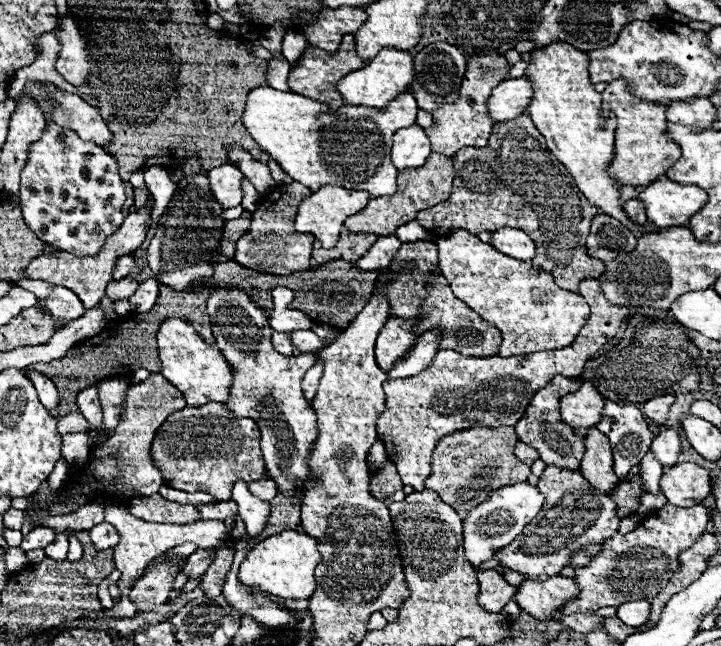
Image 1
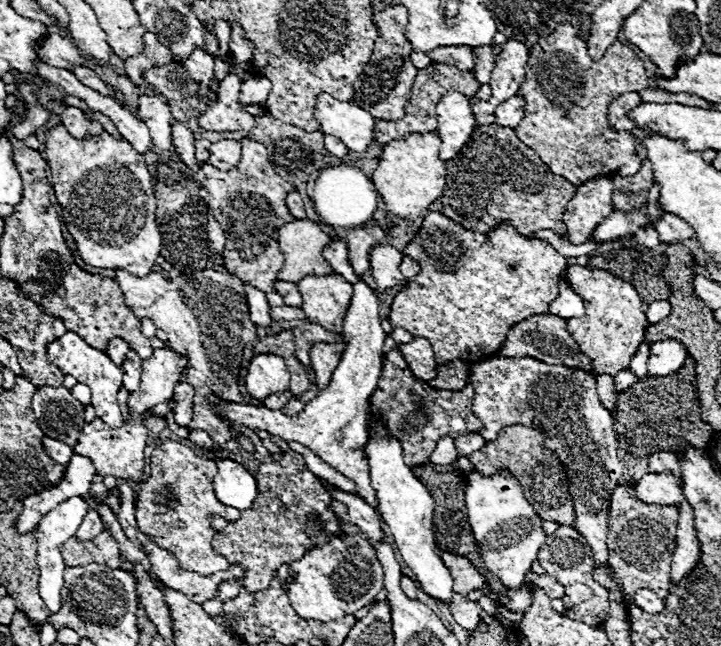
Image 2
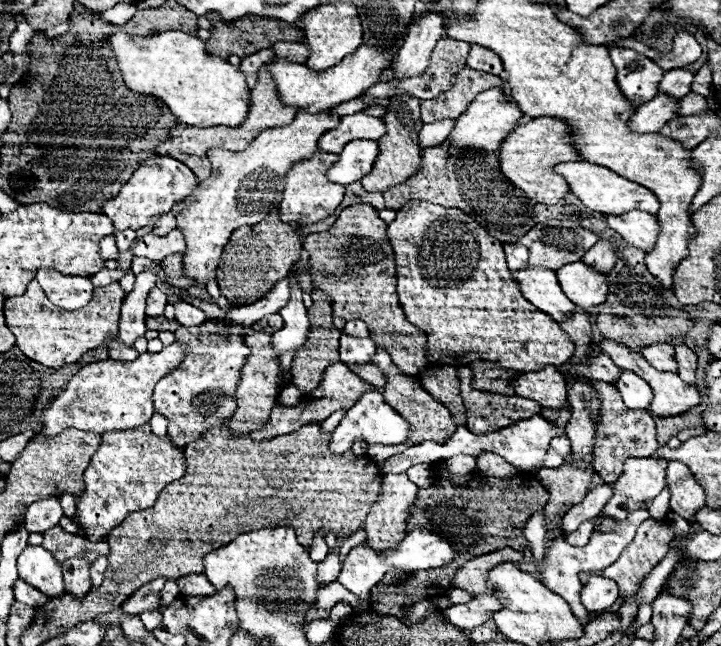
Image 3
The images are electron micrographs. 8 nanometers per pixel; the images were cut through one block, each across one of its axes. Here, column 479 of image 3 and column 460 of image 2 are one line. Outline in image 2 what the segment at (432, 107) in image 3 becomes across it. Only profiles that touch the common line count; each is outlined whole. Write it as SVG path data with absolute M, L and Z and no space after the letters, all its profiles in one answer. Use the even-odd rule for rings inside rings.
M430 64L422 70L418 70L418 76L416 76L416 82L414 82L414 88L412 88L412 96L410 96L410 102L406 104L406 110L404 110L404 116L394 122L394 134L412 134L412 132L432 132L436 130L436 104L440 100L440 96L446 94L446 90L454 90L454 92L460 92L464 94L466 98L474 100L476 98L476 92L480 90L480 84L474 82L472 78L472 72L462 72L454 66L446 66L446 64Z

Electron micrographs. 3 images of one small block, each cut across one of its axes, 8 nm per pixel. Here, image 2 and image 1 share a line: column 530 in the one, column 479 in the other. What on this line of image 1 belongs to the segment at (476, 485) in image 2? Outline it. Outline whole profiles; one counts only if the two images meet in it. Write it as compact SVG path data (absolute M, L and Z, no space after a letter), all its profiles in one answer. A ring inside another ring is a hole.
M520 482L492 492L488 502L482 502L474 510L470 510L468 518L464 520L464 548L470 564L480 566L482 562L492 558L492 552L496 548L508 546L532 522L532 518L536 518L536 514L544 506L544 500L546 498L540 494L538 486Z

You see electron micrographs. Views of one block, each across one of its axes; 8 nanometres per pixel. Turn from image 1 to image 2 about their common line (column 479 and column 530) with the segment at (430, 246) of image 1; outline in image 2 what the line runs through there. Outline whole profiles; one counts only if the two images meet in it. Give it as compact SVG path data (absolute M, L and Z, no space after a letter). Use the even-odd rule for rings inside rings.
M536 314L536 316L528 316L526 320L514 324L508 334L506 340L502 342L500 350L492 356L502 356L502 358L514 358L514 356L528 356L528 358L538 358L546 364L570 364L570 368L582 368L586 372L590 372L590 360L586 360L586 356L582 356L578 352L578 344L576 340L570 336L568 328L566 328L566 320L558 318L558 316L550 316L550 314Z

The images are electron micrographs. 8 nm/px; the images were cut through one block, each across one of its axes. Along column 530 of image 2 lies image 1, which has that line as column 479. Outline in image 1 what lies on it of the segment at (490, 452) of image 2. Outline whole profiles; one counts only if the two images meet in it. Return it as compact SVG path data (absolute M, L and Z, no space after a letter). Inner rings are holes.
M514 426L500 428L472 428L460 430L442 438L432 454L432 474L426 480L426 488L440 494L440 498L456 510L472 510L482 504L492 492L508 484L518 484L528 480L530 466L514 456L514 446L518 442Z

